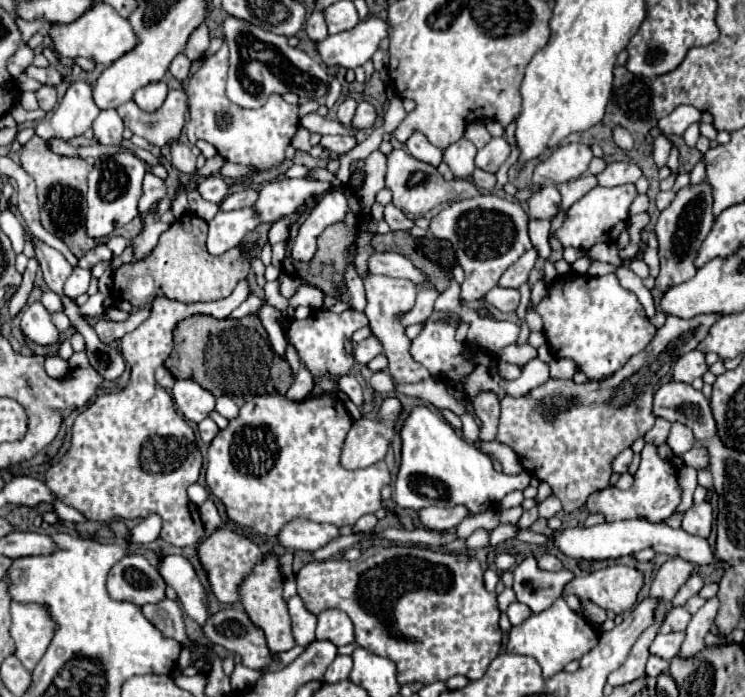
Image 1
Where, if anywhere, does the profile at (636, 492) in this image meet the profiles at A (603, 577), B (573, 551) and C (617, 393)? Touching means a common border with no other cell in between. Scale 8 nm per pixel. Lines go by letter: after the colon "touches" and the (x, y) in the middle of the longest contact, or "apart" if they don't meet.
A: apart
B: touches (635, 518)
C: touches (595, 492)

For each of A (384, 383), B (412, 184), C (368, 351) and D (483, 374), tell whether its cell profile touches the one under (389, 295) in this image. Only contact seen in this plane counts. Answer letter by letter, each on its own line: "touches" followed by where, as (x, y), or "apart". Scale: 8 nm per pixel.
A: touches (390, 376)
B: apart
C: touches (380, 342)
D: touches (418, 362)

